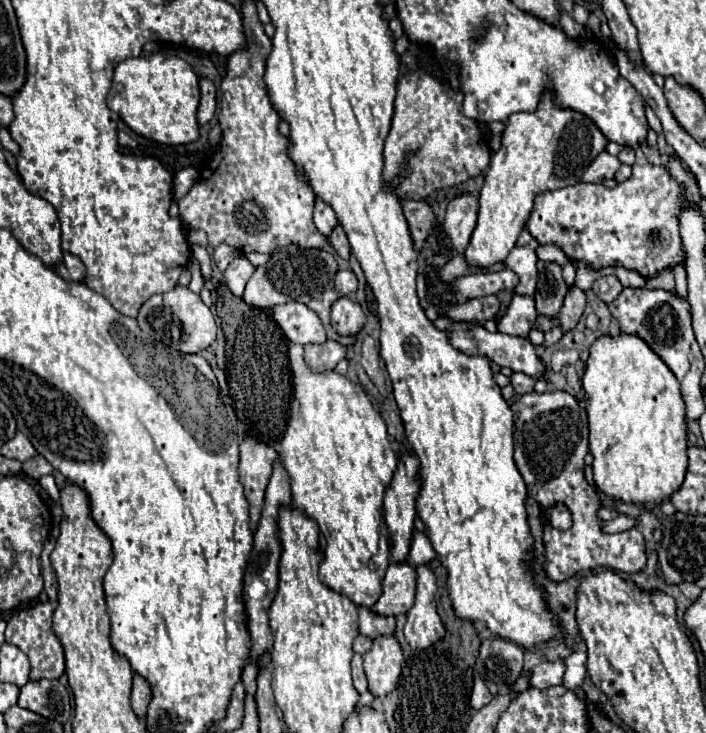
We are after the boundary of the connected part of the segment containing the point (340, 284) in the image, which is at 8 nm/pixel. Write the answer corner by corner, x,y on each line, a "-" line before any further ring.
338,270
334,282
336,282
336,288
342,290
342,294
346,294
346,296
356,292
356,286
358,286
358,280
352,270

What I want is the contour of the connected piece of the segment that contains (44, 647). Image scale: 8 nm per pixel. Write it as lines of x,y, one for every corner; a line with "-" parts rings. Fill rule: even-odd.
38,602
30,608
24,608
24,610
16,612
8,620
6,642
18,646
22,652
28,654
30,664
32,664
30,680
40,680
40,678
54,680
54,678
60,678
64,674
64,650
62,650
60,640
52,632
52,614
54,614
54,610
56,610
54,602

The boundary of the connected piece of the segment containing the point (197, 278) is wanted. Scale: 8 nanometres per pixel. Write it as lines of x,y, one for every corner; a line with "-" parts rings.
192,260
192,262
188,264
188,270
190,270
192,276
188,287
193,292
199,294
204,287
204,279
200,270
200,262
198,262
198,260

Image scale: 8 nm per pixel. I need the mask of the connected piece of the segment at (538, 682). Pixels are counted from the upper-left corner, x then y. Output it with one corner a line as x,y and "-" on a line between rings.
542,662
540,666
534,666
532,670
532,686
534,688
550,688
550,686
560,686
564,678
564,662

